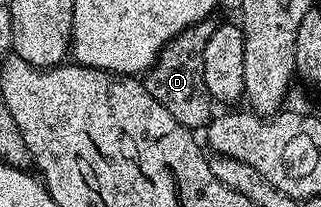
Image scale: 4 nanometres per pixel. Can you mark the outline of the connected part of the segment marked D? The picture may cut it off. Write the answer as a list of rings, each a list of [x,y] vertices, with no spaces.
[[[211,19],[182,30],[160,51],[160,55],[152,63],[151,68],[143,73],[144,89],[153,96],[184,128],[203,129],[214,115],[214,101],[206,90],[206,78],[202,78],[202,54],[206,50],[206,42],[210,42],[210,34],[214,34],[216,24]]]

